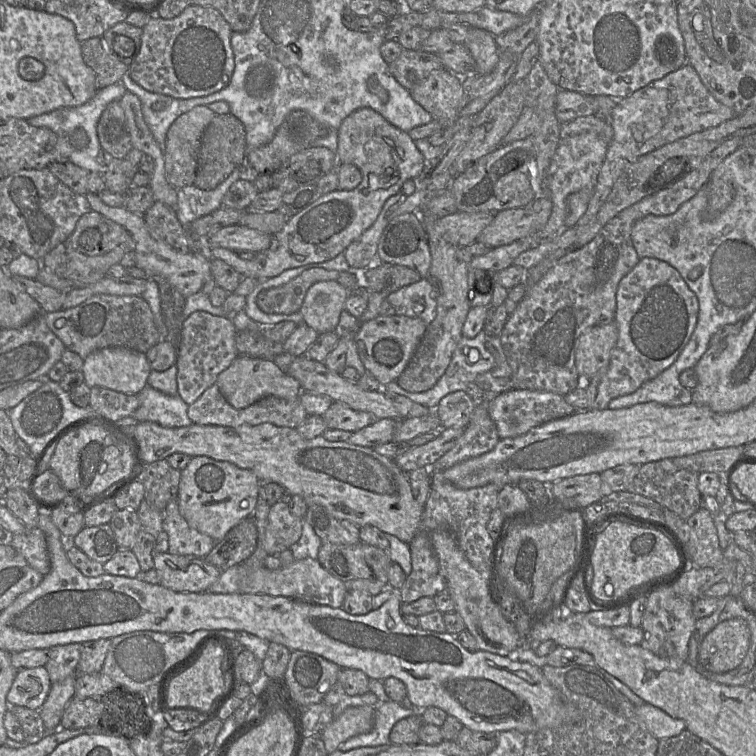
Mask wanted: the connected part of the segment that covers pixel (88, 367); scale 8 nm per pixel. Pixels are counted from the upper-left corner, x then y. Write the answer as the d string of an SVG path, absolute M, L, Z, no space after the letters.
M108 347L90 353L81 369L84 383L125 394L138 394L151 372L145 353L122 347Z

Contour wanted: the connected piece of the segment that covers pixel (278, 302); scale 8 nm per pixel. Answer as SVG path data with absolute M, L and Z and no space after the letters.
M310 268L283 286L261 292L257 298L258 307L267 314L299 312L308 289L316 282L327 280L338 282L348 291L359 286L353 272Z

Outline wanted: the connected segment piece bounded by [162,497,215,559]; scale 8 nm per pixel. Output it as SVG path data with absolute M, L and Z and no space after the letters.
M178 497L171 500L162 511L163 530L168 535L168 553L175 556L194 555L204 559L215 546L208 535L192 528L181 515Z

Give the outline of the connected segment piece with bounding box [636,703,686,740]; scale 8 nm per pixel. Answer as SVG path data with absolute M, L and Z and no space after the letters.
M648 703L636 707L636 714L647 730L658 740L678 736L686 730L683 720L674 719L660 708Z

